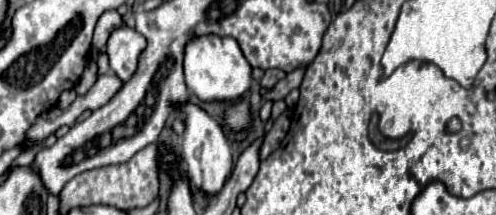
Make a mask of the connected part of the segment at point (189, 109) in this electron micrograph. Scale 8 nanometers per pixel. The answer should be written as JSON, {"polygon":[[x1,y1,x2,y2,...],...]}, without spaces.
{"polygon":[[186,102,180,106,180,110,186,114,186,132,184,132,184,140,182,140,182,162,186,164,190,184,198,192,202,192,206,198,214,198,222,190,222,186,232,170,230,140,224,136,220,122,216,122,212,116,208,116,202,108]]}

